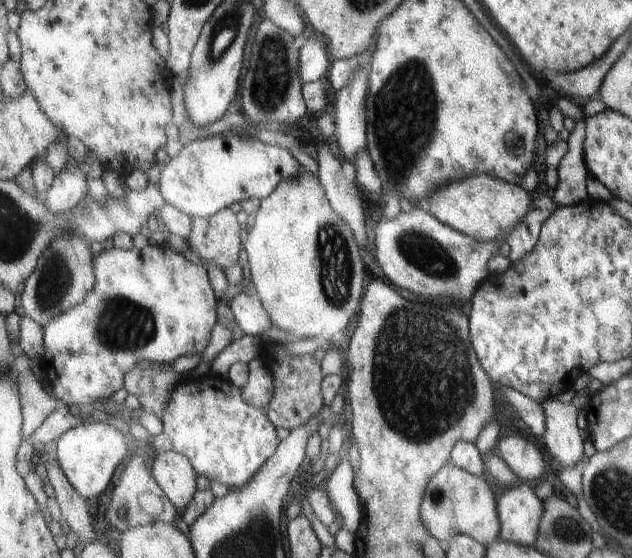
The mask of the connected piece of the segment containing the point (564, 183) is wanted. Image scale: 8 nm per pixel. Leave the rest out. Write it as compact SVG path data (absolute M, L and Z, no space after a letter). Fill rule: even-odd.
M584 115L580 120L578 120L575 132L571 133L567 128L558 132L558 138L565 142L569 142L571 146L571 152L563 159L561 166L558 168L560 172L560 183L556 189L554 199L555 202L559 204L559 208L570 207L571 205L577 206L578 204L587 202L587 200L591 198L588 189L588 178L591 172L585 156L585 142L588 136L587 119L588 118Z

